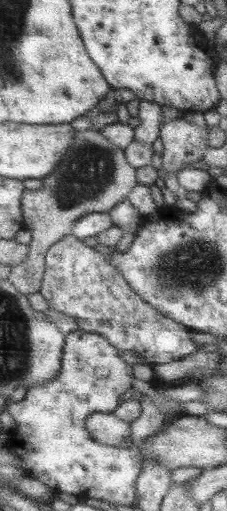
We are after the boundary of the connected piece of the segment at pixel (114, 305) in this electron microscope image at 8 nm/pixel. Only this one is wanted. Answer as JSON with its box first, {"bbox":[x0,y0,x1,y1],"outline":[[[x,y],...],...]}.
{"bbox":[41,234,198,363],"outline":[[[74,234],[58,240],[48,250],[41,292],[52,309],[78,319],[84,331],[106,337],[121,352],[135,351],[149,363],[170,363],[198,351],[191,327],[150,305],[113,264],[113,257],[88,247]]]}

